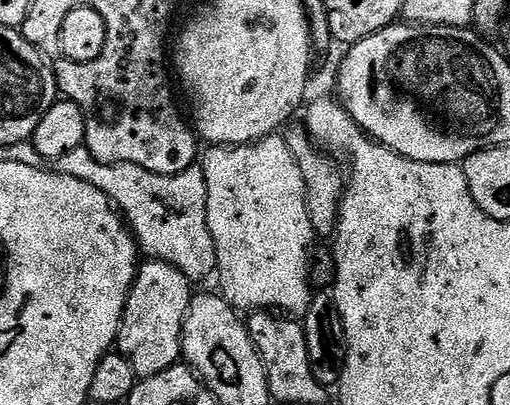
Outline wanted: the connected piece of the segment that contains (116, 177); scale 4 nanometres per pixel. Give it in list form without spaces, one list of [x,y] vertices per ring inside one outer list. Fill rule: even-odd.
[[[83,146],[68,150],[64,158],[56,161],[56,168],[72,178],[80,178],[80,182],[88,182],[88,186],[96,186],[96,190],[105,194],[118,209],[143,257],[168,262],[191,282],[215,275],[216,246],[208,230],[208,186],[201,167],[195,166],[180,174],[152,174],[152,170],[144,170],[144,166],[96,162]]]

